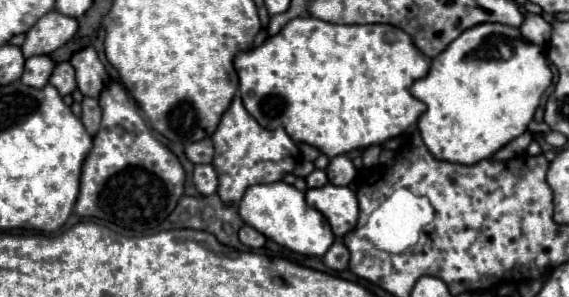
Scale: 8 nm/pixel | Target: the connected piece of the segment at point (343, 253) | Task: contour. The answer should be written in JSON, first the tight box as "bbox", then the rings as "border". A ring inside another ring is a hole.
{"bbox":[322,240,350,270],"border":[[[336,240],[330,246],[330,250],[324,254],[324,258],[322,258],[322,262],[332,270],[346,270],[348,268],[348,260],[350,260],[350,252],[340,240]]]}

